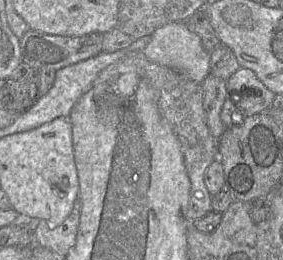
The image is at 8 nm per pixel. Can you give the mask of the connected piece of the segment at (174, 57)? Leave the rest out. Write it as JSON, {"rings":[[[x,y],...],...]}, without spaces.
{"rings":[[[171,22],[157,28],[143,46],[143,53],[152,61],[180,71],[198,83],[211,73],[210,54],[203,47],[201,38],[185,22]]]}

